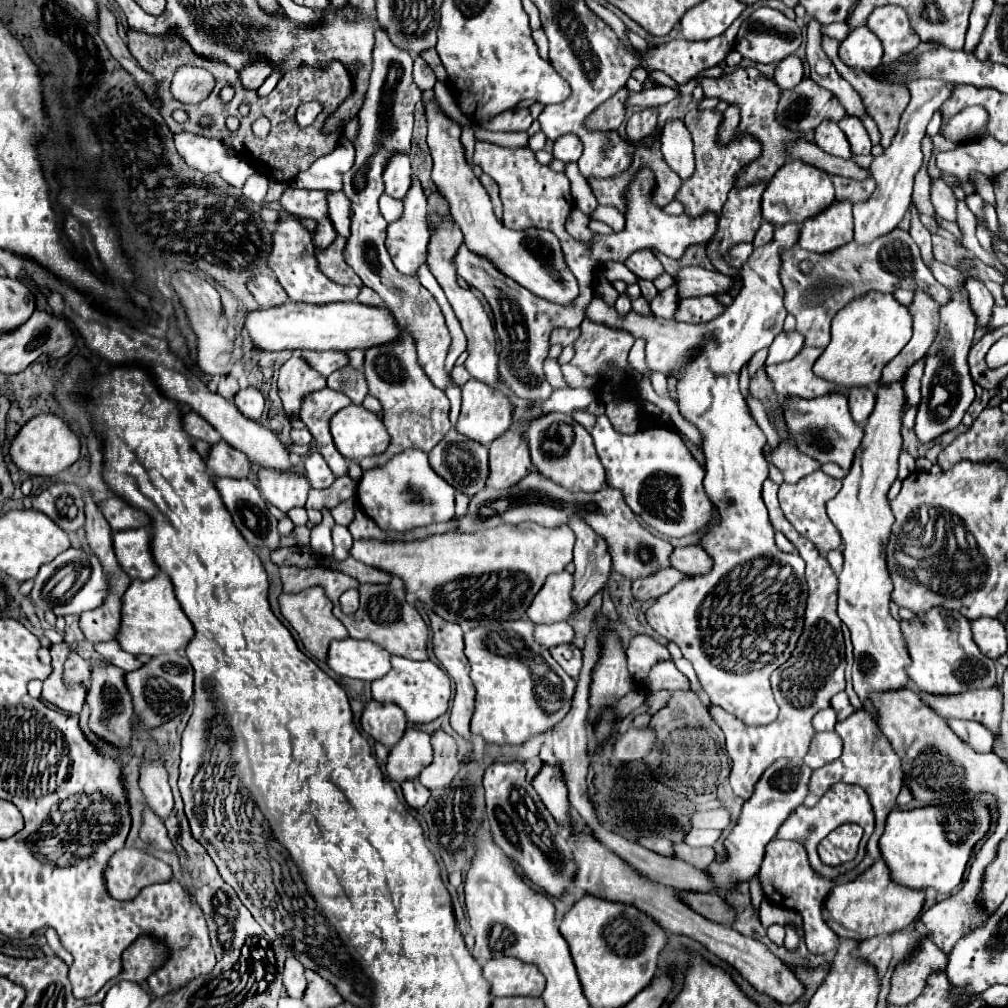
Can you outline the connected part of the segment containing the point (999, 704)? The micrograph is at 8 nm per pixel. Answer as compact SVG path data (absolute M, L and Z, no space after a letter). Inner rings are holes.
M911 679L907 687L915 689L921 701L925 701L943 719L973 719L983 723L987 729L991 729L993 735L997 735L1003 711L1003 695L999 689L979 689L969 693L957 693L953 697L933 697L933 693L921 693Z

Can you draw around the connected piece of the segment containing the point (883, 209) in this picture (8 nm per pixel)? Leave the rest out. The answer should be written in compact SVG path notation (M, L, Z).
M917 79L911 81L909 85L911 91L911 101L907 109L901 115L899 131L893 139L893 143L883 151L883 155L875 157L871 163L871 175L877 181L875 193L869 197L869 201L859 203L853 207L853 219L855 219L855 243L857 245L869 245L877 237L887 235L893 231L903 215L907 213L907 207L911 203L911 191L913 191L913 177L921 167L923 153L921 153L921 139L925 135L925 127L931 121L931 115L941 107L941 103L949 97L949 91L953 83L937 81L937 79Z

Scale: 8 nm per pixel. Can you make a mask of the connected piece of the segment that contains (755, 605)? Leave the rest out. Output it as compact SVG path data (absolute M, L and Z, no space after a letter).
M789 223L775 229L775 237L771 243L755 249L747 263L741 267L743 289L737 293L737 299L727 311L701 325L689 325L681 321L667 321L659 317L645 317L635 311L621 317L614 307L609 306L595 291L586 317L597 323L609 325L611 328L623 329L634 338L645 339L645 359L649 369L661 371L671 377L677 367L677 403L685 421L695 425L703 439L705 453L705 493L717 505L721 515L719 525L713 525L709 533L703 537L701 545L713 557L715 565L709 575L687 577L679 585L675 585L669 593L661 595L645 613L647 623L663 635L667 641L677 643L683 657L693 663L697 679L703 691L709 695L713 705L723 707L737 719L747 725L767 725L771 723L779 707L773 699L773 691L769 685L769 675L783 665L803 629L803 611L807 599L807 583L805 583L805 561L799 553L783 553L777 549L773 539L773 527L767 517L767 507L761 497L761 485L769 475L767 461L763 457L765 435L757 427L757 423L747 413L745 399L739 391L739 371L751 359L751 355L763 347L769 347L771 341L783 331L785 321L785 293L779 279L781 253L793 247L799 241L799 225Z

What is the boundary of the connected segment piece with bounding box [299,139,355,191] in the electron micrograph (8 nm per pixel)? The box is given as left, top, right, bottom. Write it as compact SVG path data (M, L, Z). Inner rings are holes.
M339 139L333 153L323 155L307 171L299 173L299 189L329 189L339 191L341 179L355 161L355 149L347 139Z

